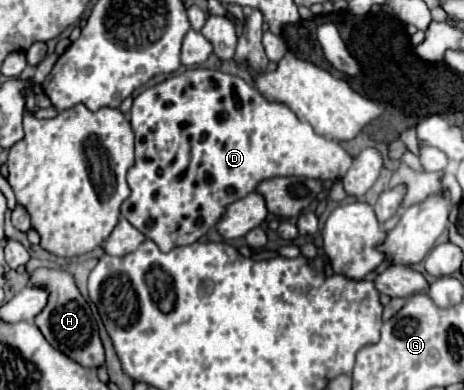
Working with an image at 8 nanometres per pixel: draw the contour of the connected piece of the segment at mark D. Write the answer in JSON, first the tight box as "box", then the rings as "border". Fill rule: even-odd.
{"box":[120,69,352,251],"border":[[[188,69],[154,87],[148,87],[134,99],[130,123],[136,135],[136,163],[128,171],[132,195],[122,203],[120,213],[162,251],[198,241],[210,227],[216,225],[226,205],[252,193],[264,179],[296,175],[332,183],[342,179],[348,165],[352,165],[350,155],[338,141],[320,137],[286,105],[264,101],[260,91],[244,79],[216,69]]]}

